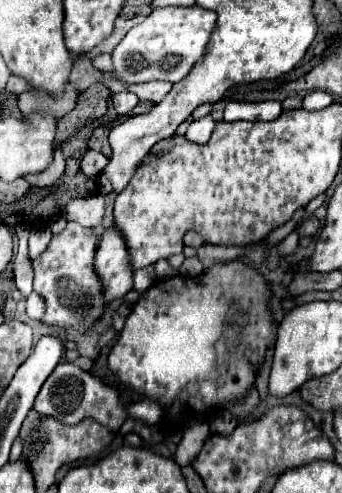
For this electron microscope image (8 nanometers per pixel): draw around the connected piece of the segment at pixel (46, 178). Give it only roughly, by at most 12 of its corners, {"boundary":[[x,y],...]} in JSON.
{"boundary":[[60,150],[44,172],[26,176],[30,186],[54,186],[66,164]]}

